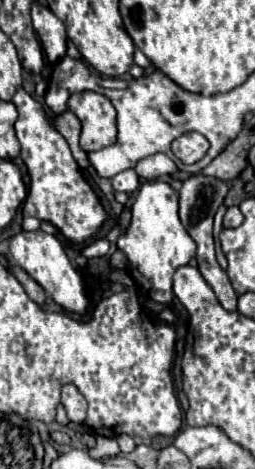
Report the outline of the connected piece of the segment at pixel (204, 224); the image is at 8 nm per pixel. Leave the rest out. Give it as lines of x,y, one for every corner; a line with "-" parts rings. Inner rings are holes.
203,174
191,176
189,180
183,182
183,188
179,192
179,216
181,216
181,222
183,222
185,230
189,232
189,236
197,242
197,268
199,268
199,272
203,274
205,282
213,288
221,306
229,312
235,312
237,310
237,294
233,290
227,272
215,260
215,244
213,244
213,216
219,210
219,206
225,202
229,188
231,186
227,182
217,180
213,176
203,176

